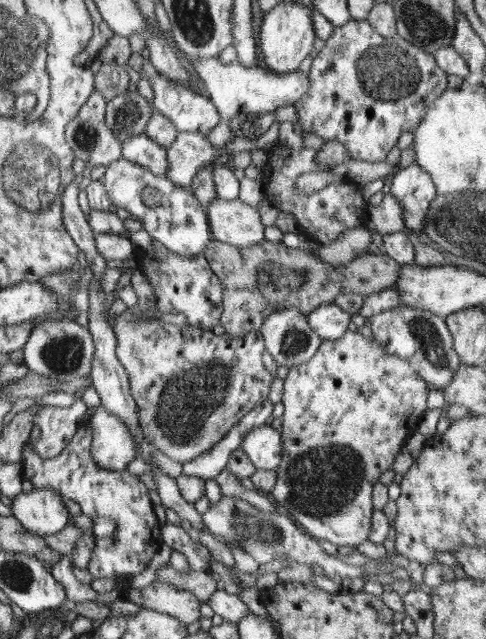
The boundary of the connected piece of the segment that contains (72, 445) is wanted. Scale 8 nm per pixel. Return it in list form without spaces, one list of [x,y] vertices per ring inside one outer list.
[[[81,421],[78,425],[76,434],[72,437],[72,440],[63,448],[63,451],[57,457],[51,460],[41,457],[37,450],[31,444],[27,444],[27,441],[22,449],[22,461],[24,479],[31,481],[35,488],[51,488],[58,491],[63,498],[73,499],[81,506],[82,515],[86,515],[90,519],[95,517],[107,517],[107,519],[113,519],[116,530],[111,537],[95,536],[96,545],[92,552],[92,557],[88,564],[91,575],[93,575],[93,581],[103,579],[105,577],[116,577],[117,581],[121,579],[131,579],[135,573],[143,571],[151,558],[160,547],[164,544],[161,535],[161,524],[155,516],[154,506],[149,498],[149,488],[145,483],[140,482],[138,476],[129,473],[128,471],[113,471],[103,469],[98,466],[93,459],[91,453],[93,434],[92,425],[89,422]]]

